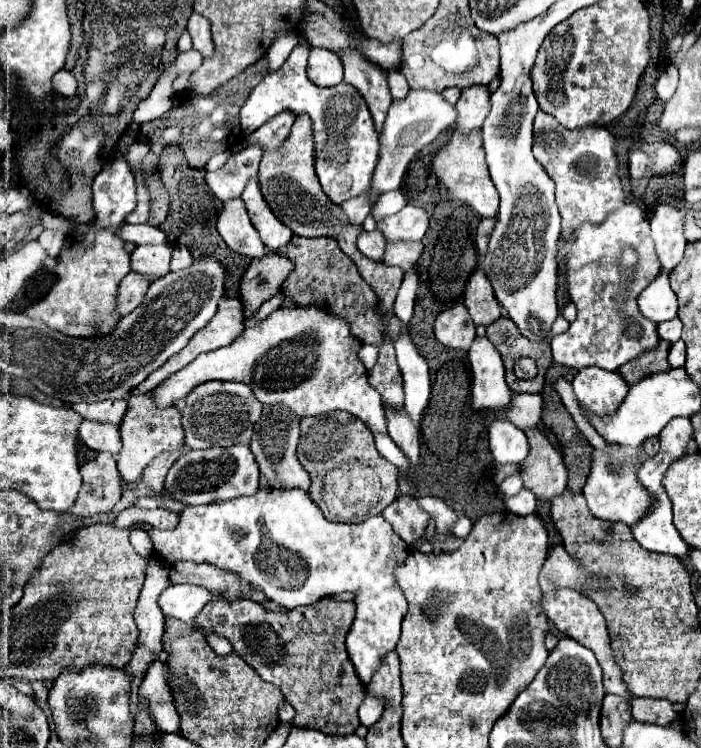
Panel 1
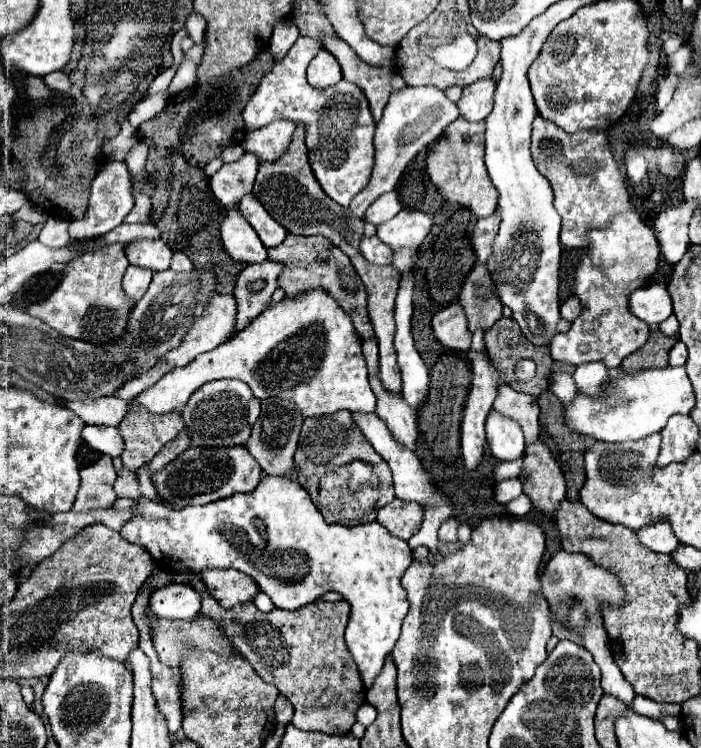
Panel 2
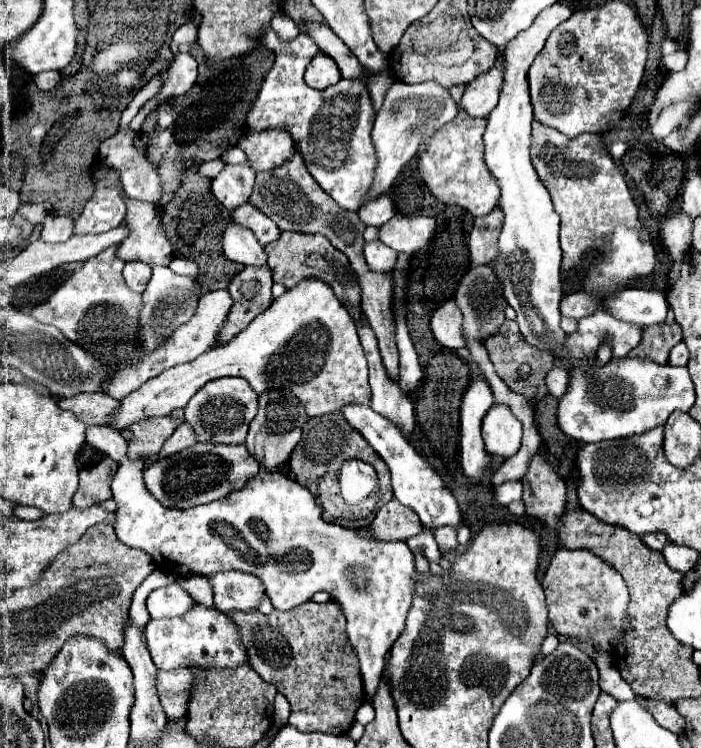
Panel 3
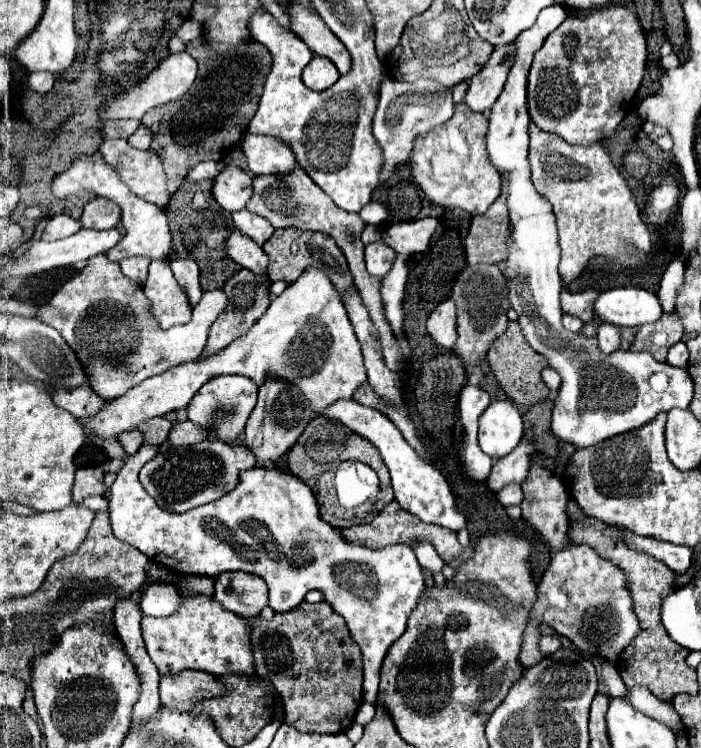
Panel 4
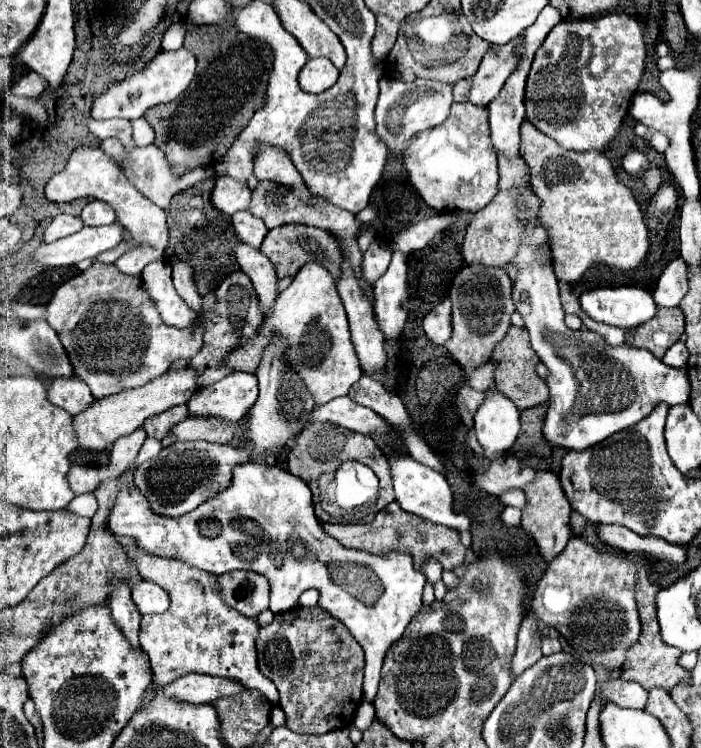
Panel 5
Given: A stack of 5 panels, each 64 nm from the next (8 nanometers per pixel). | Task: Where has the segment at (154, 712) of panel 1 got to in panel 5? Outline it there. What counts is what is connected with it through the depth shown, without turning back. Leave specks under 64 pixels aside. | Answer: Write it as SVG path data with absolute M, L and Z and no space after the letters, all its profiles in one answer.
M188 674L188 676L180 676L168 682L160 690L164 696L178 700L178 702L208 704L208 702L214 702L216 698L234 696L234 694L244 692L244 686L228 678L216 678L208 674Z

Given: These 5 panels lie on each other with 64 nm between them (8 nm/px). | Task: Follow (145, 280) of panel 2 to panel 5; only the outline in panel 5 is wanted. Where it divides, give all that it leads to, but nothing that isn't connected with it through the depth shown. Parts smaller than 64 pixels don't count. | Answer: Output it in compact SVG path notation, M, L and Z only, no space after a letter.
M134 248L134 250L130 250L128 254L120 256L114 264L116 264L118 270L124 272L124 274L140 276L146 264L150 264L150 262L154 262L154 260L160 260L160 258L162 258L162 254L160 254L158 250L154 250L154 248Z

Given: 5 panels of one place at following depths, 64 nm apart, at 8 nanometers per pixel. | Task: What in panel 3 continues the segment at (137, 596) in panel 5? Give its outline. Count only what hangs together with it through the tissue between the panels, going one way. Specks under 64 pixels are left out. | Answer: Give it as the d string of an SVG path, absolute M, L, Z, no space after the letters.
M176 582L154 590L146 600L146 606L148 606L148 612L152 618L184 616L194 604L196 604L196 600L192 596L188 596L188 592L184 588L180 588Z

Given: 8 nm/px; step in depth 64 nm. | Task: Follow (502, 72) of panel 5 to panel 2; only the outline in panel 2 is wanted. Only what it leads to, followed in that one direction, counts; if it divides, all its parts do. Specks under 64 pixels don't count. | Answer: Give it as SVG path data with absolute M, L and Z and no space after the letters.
M478 80L462 90L462 98L456 102L460 108L460 116L468 122L484 122L494 106L494 80Z

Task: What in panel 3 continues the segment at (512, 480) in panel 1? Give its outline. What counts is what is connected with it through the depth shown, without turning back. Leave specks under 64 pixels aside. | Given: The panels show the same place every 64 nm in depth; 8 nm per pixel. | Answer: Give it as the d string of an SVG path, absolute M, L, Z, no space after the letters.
M508 482L508 484L502 484L500 488L496 488L496 500L502 506L506 506L514 500L520 500L520 498L522 498L522 484L520 482Z

